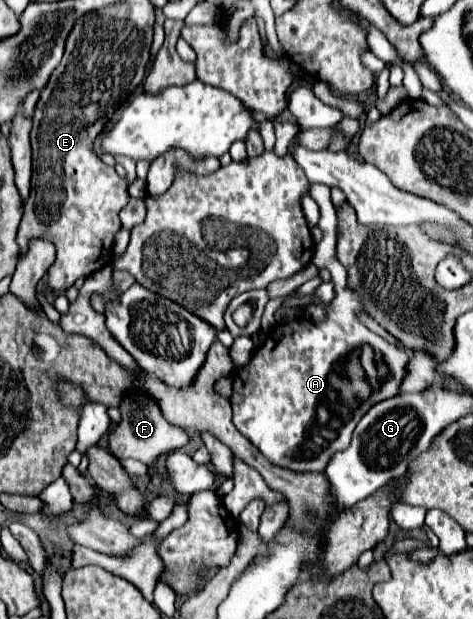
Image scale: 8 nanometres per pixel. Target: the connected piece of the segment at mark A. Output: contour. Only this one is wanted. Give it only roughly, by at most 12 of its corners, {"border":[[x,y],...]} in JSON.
{"border":[[335,207],[312,261],[323,321],[277,325],[235,373],[233,425],[323,473],[409,361],[361,323]]}

